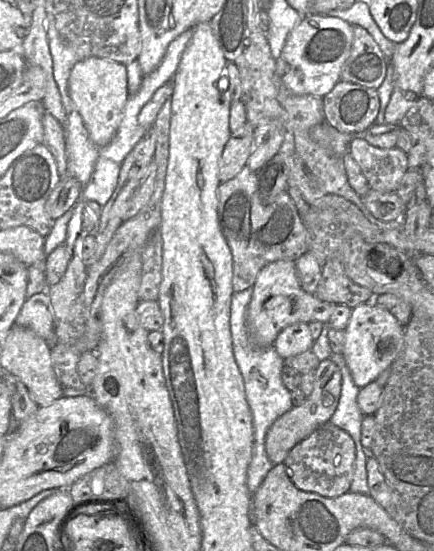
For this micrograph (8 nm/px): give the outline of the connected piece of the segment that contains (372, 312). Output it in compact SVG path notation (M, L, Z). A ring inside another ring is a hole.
M373 298L352 309L344 332L342 355L355 385L362 388L374 381L395 361L402 348L405 327L387 309L376 305Z

